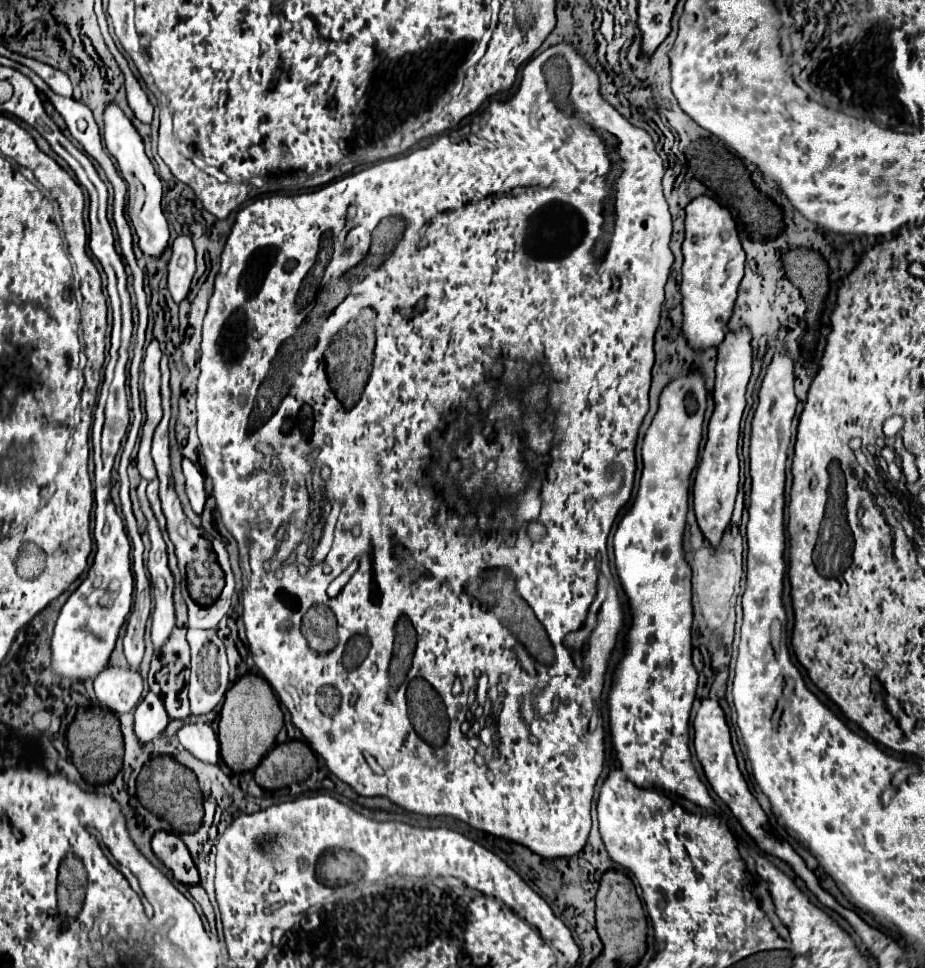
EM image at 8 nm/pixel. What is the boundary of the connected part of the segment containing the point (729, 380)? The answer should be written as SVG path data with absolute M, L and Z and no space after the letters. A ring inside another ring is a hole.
M738 330L728 332L724 342L718 346L718 364L716 364L716 384L714 384L714 414L708 426L708 442L702 454L702 460L696 470L694 480L694 510L702 534L716 546L730 524L734 510L734 500L738 492L738 438L740 438L740 420L746 406L746 386L752 374L752 346L750 332Z

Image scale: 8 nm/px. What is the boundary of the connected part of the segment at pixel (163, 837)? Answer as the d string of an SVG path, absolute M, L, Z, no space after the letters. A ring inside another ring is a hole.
M160 830L152 836L152 850L182 884L198 884L198 868L186 844L172 832Z

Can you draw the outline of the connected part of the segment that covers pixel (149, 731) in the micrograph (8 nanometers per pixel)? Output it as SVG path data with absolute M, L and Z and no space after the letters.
M148 692L134 712L134 734L138 736L138 742L146 744L154 740L156 736L160 736L160 732L166 728L168 722L170 718L164 710L162 698Z

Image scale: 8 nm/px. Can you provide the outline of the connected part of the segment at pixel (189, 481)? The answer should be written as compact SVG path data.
M188 458L182 460L182 472L184 472L184 478L186 478L186 494L188 494L188 498L190 498L192 510L194 510L196 514L200 514L202 508L204 508L204 502L206 502L204 478L202 478L200 470L198 470Z

